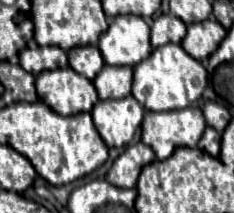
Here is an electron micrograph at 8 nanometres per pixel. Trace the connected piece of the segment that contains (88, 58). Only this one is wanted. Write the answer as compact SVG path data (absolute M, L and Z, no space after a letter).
M75 46L69 50L69 66L93 80L97 72L103 68L103 56L97 46Z

